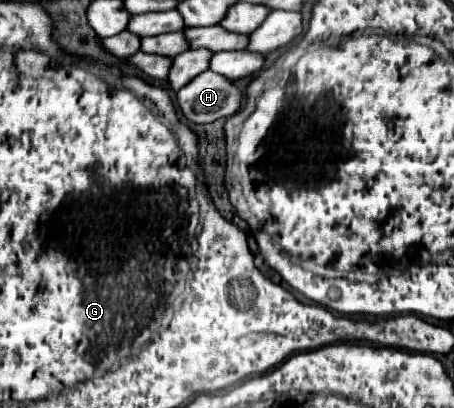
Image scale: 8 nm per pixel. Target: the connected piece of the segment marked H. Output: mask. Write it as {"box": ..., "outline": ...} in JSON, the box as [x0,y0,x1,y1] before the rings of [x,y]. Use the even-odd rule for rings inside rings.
{"box":[177,71,239,123],"outline":[[[209,71],[199,73],[177,91],[177,105],[191,123],[211,123],[219,117],[229,117],[239,109],[239,103],[239,89],[225,77]]]}

